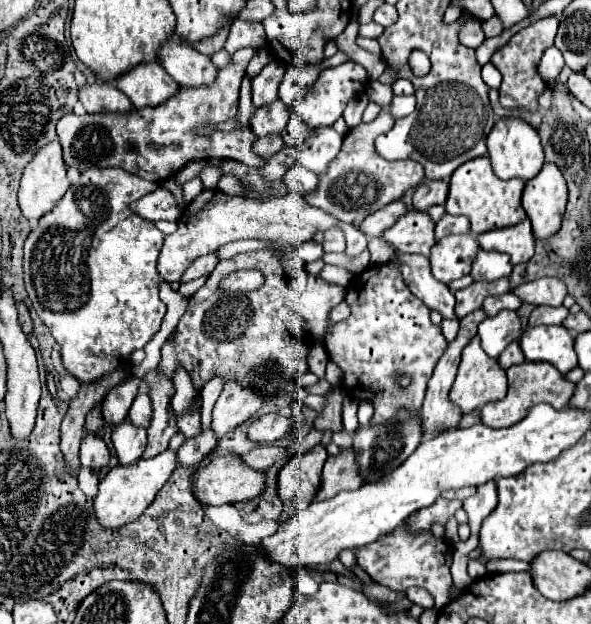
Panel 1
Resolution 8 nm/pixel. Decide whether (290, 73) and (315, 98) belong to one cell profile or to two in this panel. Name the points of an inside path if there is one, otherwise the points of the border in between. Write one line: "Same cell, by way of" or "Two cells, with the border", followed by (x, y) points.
Two cells, with the border (291, 109), (294, 101), (315, 83), (321, 68)

